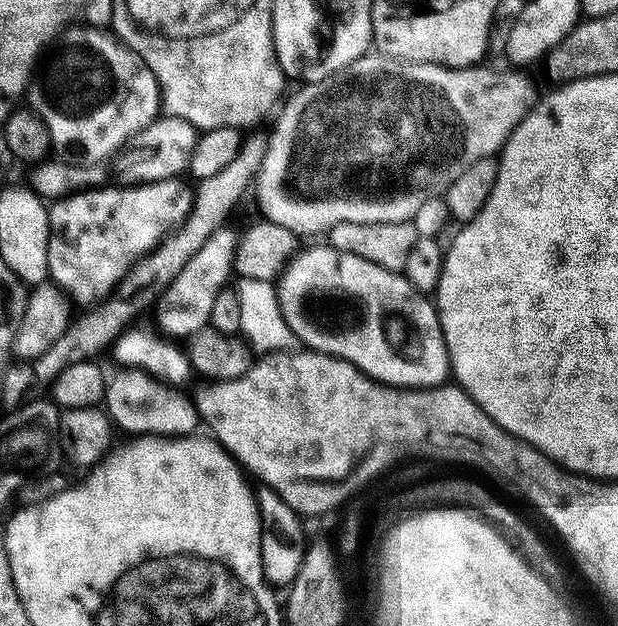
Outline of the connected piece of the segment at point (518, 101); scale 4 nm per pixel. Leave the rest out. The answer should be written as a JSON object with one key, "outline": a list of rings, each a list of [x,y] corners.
{"outline":[[[367,54],[352,62],[344,70],[332,74],[314,84],[303,83],[299,92],[294,92],[285,97],[280,111],[277,113],[278,121],[274,124],[270,136],[266,140],[266,153],[264,162],[258,171],[256,188],[264,196],[265,219],[276,226],[284,226],[284,230],[292,230],[299,238],[305,236],[318,236],[329,233],[332,226],[340,222],[404,222],[413,221],[416,210],[420,210],[423,202],[428,198],[442,196],[446,188],[472,162],[489,156],[497,157],[506,144],[506,140],[520,126],[520,122],[530,113],[536,103],[536,95],[530,86],[529,80],[521,76],[521,71],[511,70],[496,73],[489,66],[475,66],[473,68],[445,68],[439,64],[409,64],[403,60],[393,60],[391,56],[381,54]]]}

